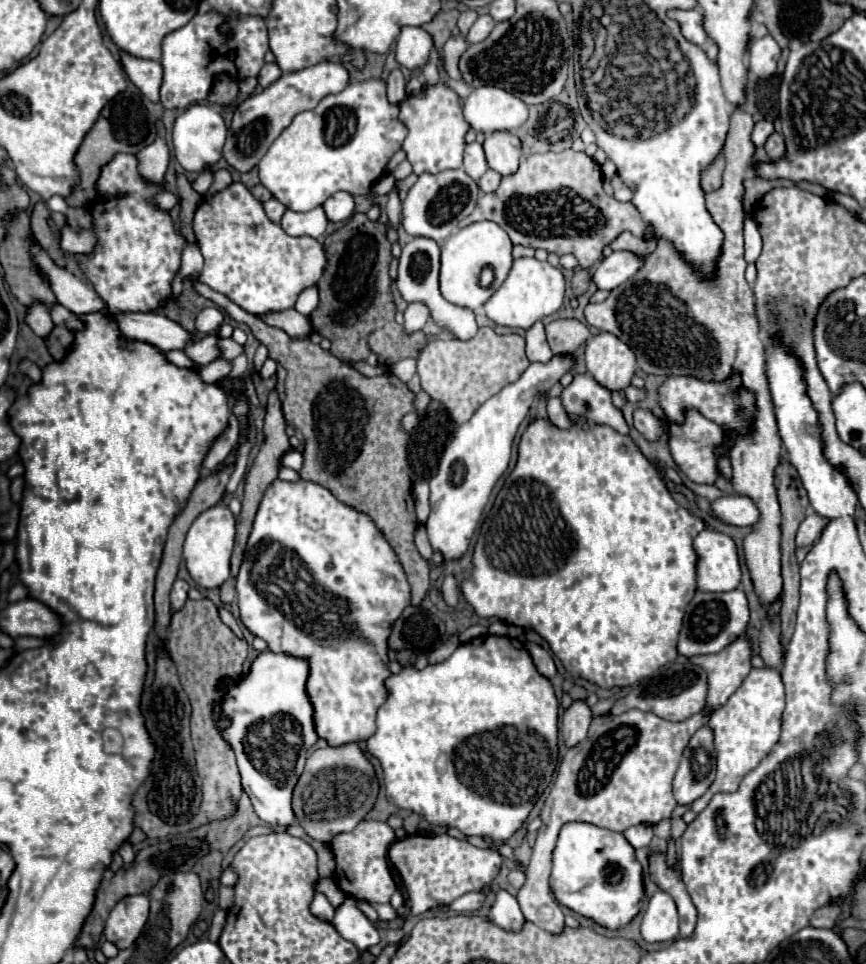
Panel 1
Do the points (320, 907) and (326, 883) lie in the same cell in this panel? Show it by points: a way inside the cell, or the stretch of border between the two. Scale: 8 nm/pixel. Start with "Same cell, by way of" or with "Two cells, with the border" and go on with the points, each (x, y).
Two cells, with the border (317, 890), (319, 892), (322, 892), (328, 898), (328, 901), (335, 908)

